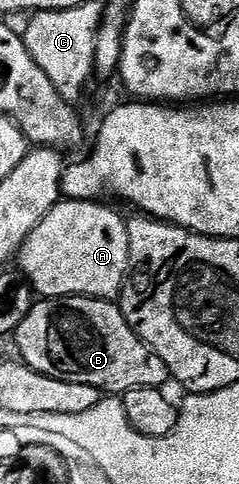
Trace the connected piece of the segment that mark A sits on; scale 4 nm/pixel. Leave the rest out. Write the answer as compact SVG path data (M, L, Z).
M61 200L30 232L20 247L23 277L41 299L103 298L112 300L124 288L130 269L128 224L116 210L99 201Z

